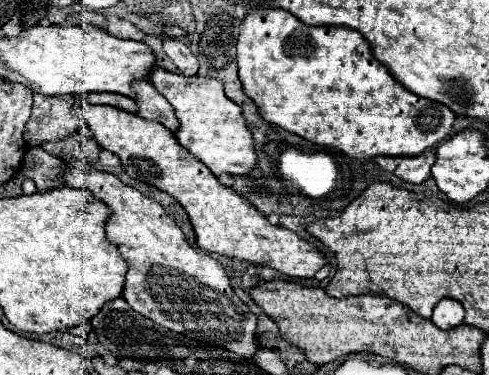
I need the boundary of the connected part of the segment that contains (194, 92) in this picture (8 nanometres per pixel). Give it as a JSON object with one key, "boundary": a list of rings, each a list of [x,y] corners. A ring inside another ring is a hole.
{"boundary":[[[154,67],[150,71],[150,83],[174,107],[176,119],[180,121],[180,127],[174,133],[178,143],[188,149],[198,161],[202,161],[216,177],[222,173],[246,175],[256,165],[254,141],[248,133],[244,117],[240,115],[240,107],[224,95],[220,81],[200,75],[186,77],[162,67]]]}

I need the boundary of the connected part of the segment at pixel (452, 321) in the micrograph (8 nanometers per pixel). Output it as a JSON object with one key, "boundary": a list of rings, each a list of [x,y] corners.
{"boundary":[[[442,299],[432,313],[432,321],[440,329],[458,327],[464,323],[464,307],[454,299]]]}

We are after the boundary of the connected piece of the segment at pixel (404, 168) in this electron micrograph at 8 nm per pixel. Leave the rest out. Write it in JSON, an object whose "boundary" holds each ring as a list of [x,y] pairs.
{"boundary":[[[426,149],[424,153],[416,157],[402,157],[398,159],[398,167],[394,169],[394,175],[408,183],[422,183],[430,177],[430,167],[434,165],[436,157],[432,149]]]}

